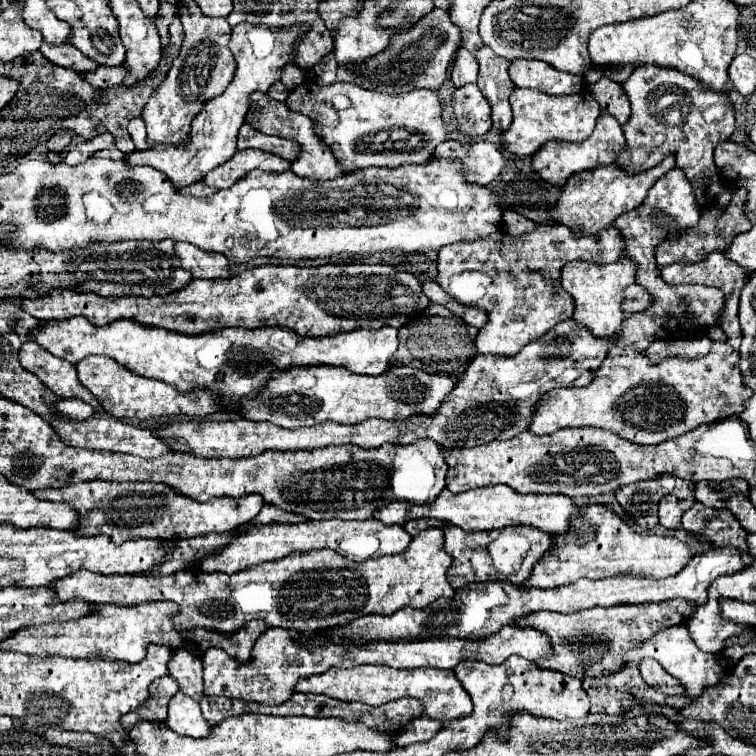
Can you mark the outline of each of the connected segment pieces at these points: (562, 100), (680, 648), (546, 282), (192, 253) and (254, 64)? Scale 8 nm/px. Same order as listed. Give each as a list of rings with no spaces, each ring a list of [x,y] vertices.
[[[514,88],[510,94],[510,106],[514,120],[508,130],[502,132],[502,146],[516,156],[532,156],[548,140],[582,142],[592,134],[594,124],[602,114],[600,104],[588,90],[572,96],[550,96],[536,90]]]
[[[674,626],[674,628],[664,628],[660,630],[654,638],[646,640],[644,644],[640,644],[638,648],[630,650],[626,654],[628,662],[642,662],[644,658],[654,658],[656,662],[660,662],[660,666],[674,678],[682,680],[684,688],[686,688],[686,696],[690,698],[698,698],[708,686],[718,684],[718,680],[724,676],[724,668],[720,668],[718,660],[714,654],[706,654],[700,648],[696,648],[694,640],[690,638],[690,632],[686,626]]]
[[[542,224],[536,232],[520,236],[520,240],[506,232],[496,232],[474,242],[456,242],[440,248],[436,282],[460,304],[468,306],[468,300],[474,300],[472,304],[488,314],[488,322],[476,338],[478,352],[512,356],[558,322],[572,318],[572,296],[558,284],[564,264],[568,260],[616,262],[622,246],[624,240],[612,226],[594,236],[574,236],[566,226]]]
[[[176,242],[176,256],[180,258],[180,264],[184,270],[188,270],[194,278],[202,280],[226,280],[230,276],[228,260],[222,254],[208,254],[200,248],[194,248],[192,244]]]
[[[238,24],[232,28],[230,50],[236,58],[234,80],[224,94],[210,100],[194,118],[190,142],[182,146],[156,146],[142,152],[136,150],[126,156],[126,162],[130,166],[152,166],[164,172],[176,190],[200,182],[210,170],[230,160],[230,156],[236,152],[236,136],[248,112],[248,96],[256,90],[266,92],[274,82],[280,80],[284,66],[296,64],[292,44],[296,42],[296,36],[304,36],[306,30],[308,28],[264,28],[264,24]]]

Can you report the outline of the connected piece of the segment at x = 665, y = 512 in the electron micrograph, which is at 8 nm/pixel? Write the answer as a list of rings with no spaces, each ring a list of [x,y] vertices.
[[[664,496],[662,500],[660,500],[660,514],[662,514],[662,526],[664,528],[668,528],[668,530],[676,530],[676,528],[680,528],[680,518],[682,518],[682,514],[688,510],[688,508],[692,508],[692,504],[694,504],[694,500],[692,498],[686,498],[686,500],[680,500],[680,498],[676,498],[676,496]]]

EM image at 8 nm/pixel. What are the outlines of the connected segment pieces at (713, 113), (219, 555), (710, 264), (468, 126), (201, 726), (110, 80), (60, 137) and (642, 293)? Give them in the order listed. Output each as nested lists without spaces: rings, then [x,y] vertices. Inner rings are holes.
[[[654,64],[636,68],[622,88],[630,98],[632,114],[622,126],[626,150],[616,158],[618,168],[630,174],[640,174],[672,154],[676,158],[676,168],[680,168],[690,180],[698,206],[702,210],[710,208],[722,188],[712,154],[716,144],[728,140],[734,132],[734,104],[728,96],[716,96],[716,92],[700,88],[690,76],[684,76],[674,68],[656,68]],[[682,112],[684,122],[682,116],[678,116]]]
[[[324,520],[324,522],[300,522],[300,524],[264,524],[264,528],[252,528],[252,532],[244,532],[244,536],[236,536],[224,552],[216,552],[216,556],[208,556],[208,560],[200,560],[196,570],[200,572],[224,572],[234,574],[248,566],[256,566],[262,562],[280,560],[292,552],[310,552],[316,548],[330,548],[338,554],[354,560],[364,562],[368,558],[380,558],[386,554],[398,554],[410,544],[410,534],[402,526],[386,526],[378,520]]]
[[[712,252],[712,256],[706,256],[700,264],[670,264],[662,268],[662,278],[668,284],[704,284],[704,286],[716,286],[726,294],[726,308],[720,316],[720,326],[728,334],[728,344],[738,350],[742,342],[742,332],[738,324],[738,300],[740,300],[740,290],[748,282],[752,274],[748,274],[744,268],[738,268],[736,264],[728,264],[724,252]]]
[[[466,84],[454,92],[454,118],[458,132],[482,136],[492,128],[490,104],[476,84]]]
[[[178,692],[168,704],[166,724],[180,736],[202,738],[210,732],[210,724],[202,718],[198,702]]]
[[[98,66],[94,72],[84,72],[82,78],[92,84],[94,88],[110,88],[110,86],[116,86],[124,80],[126,76],[126,70],[122,66],[114,66],[114,68],[108,68],[108,66]]]
[[[62,130],[62,132],[54,134],[54,136],[48,140],[46,148],[48,148],[48,152],[62,152],[64,148],[70,146],[70,142],[72,142],[70,132],[68,132],[68,130]]]
[[[632,284],[624,288],[624,304],[622,304],[624,312],[642,312],[650,304],[652,304],[652,298],[640,284]]]

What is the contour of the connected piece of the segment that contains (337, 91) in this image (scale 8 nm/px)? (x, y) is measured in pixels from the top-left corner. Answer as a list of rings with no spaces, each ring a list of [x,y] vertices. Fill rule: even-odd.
[[[346,82],[330,86],[302,84],[290,92],[286,106],[312,120],[314,134],[332,150],[342,172],[356,172],[368,166],[398,168],[404,164],[422,164],[448,138],[442,120],[442,100],[438,92],[430,90],[384,96]]]

